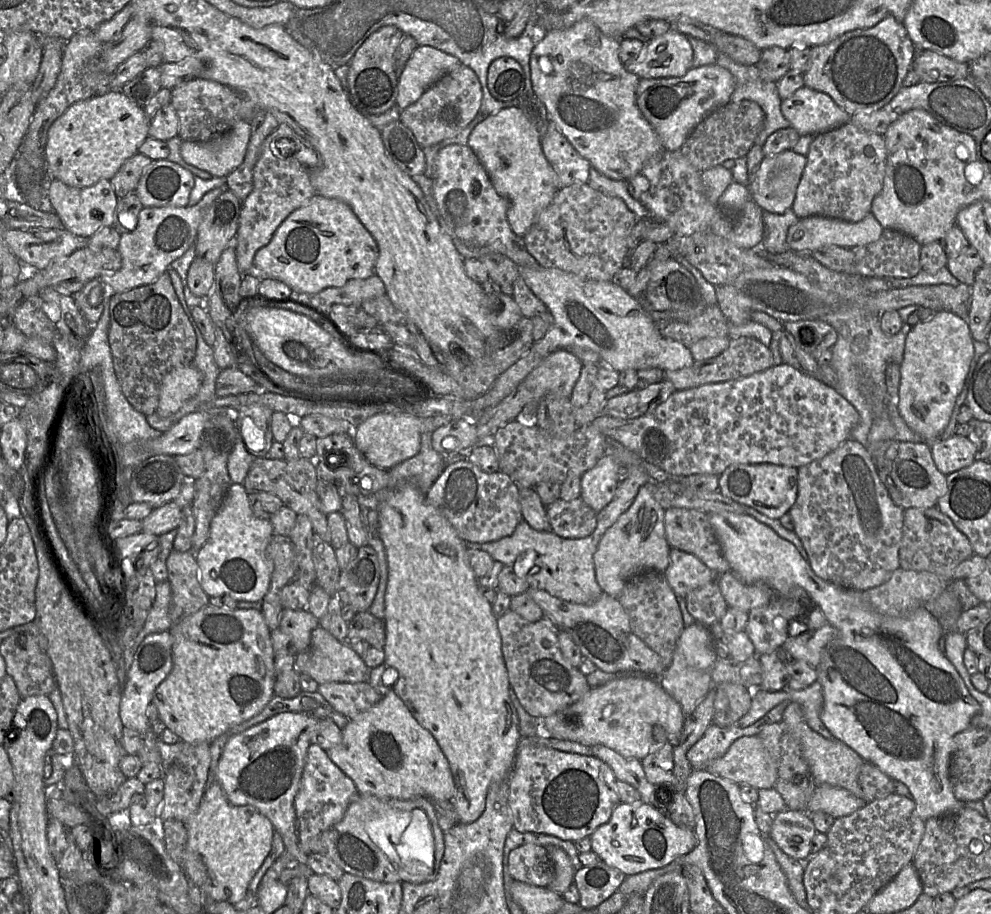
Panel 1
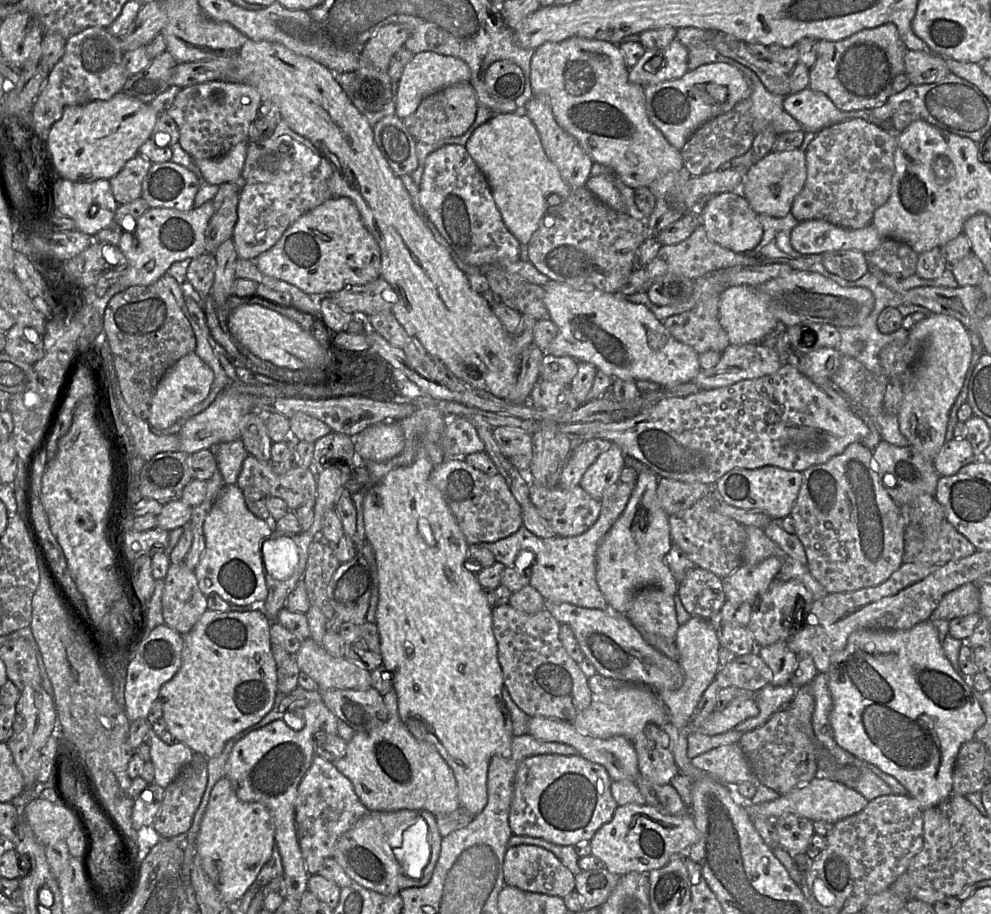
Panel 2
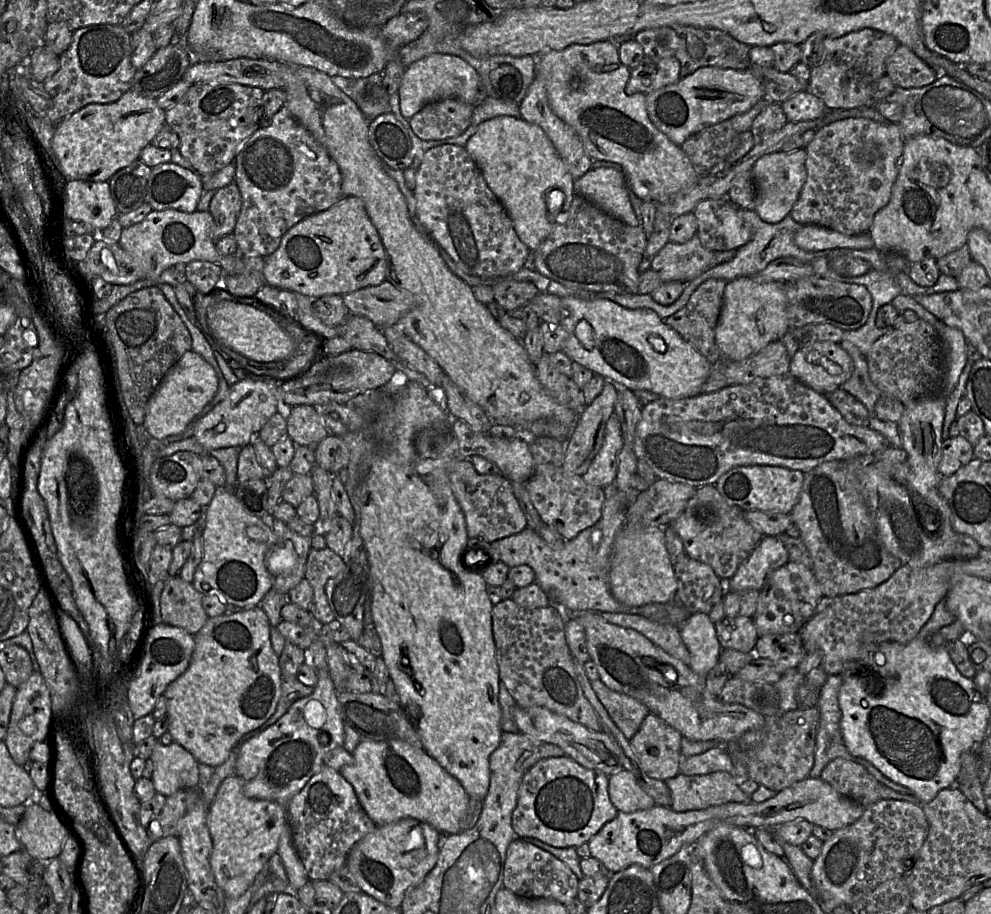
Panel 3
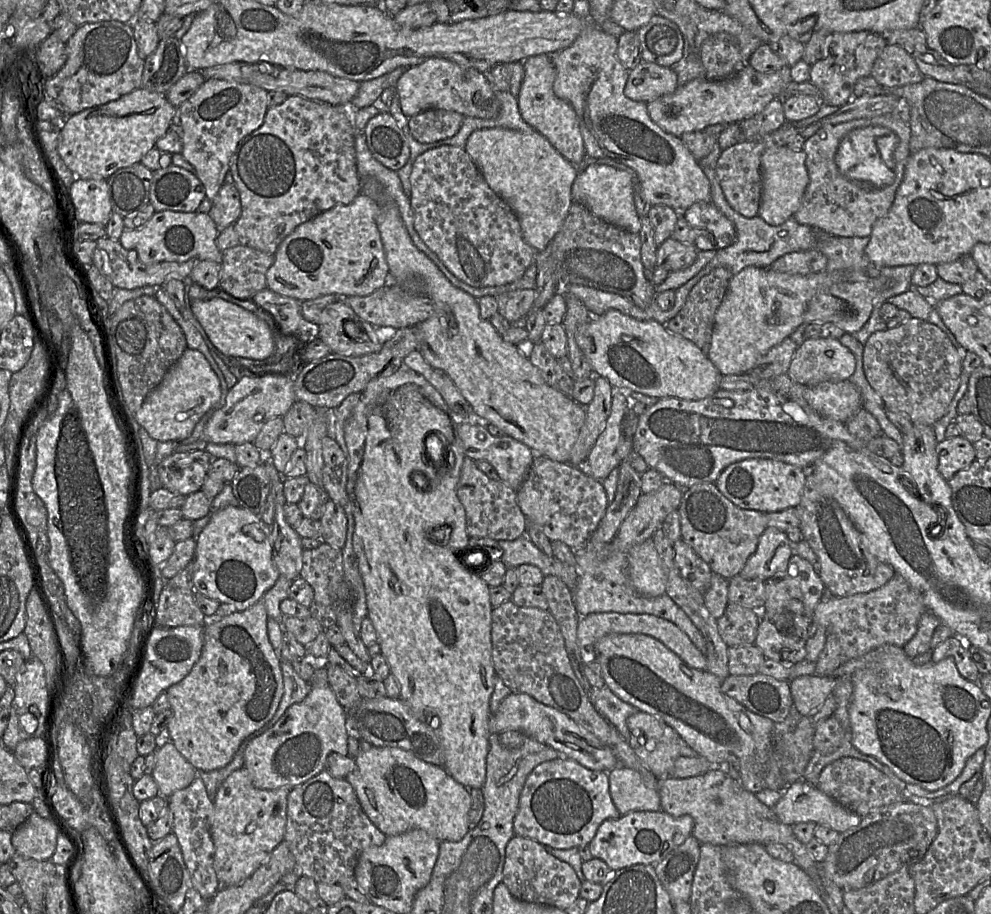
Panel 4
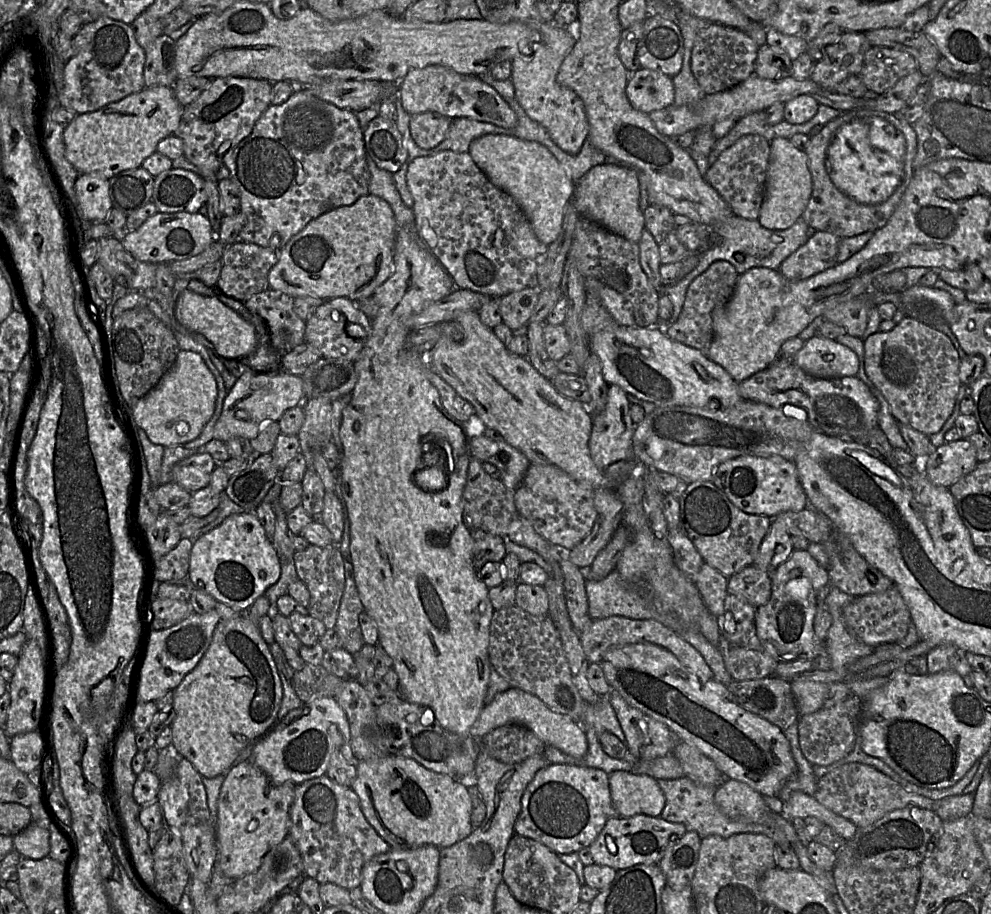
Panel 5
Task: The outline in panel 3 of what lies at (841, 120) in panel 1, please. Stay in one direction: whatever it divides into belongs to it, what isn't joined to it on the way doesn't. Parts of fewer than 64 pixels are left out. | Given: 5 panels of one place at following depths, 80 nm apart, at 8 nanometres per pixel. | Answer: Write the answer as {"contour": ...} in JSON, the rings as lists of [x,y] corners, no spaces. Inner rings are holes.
{"contour":[[[808,90],[790,97],[782,102],[781,106],[789,122],[816,120],[828,110],[823,101]]]}

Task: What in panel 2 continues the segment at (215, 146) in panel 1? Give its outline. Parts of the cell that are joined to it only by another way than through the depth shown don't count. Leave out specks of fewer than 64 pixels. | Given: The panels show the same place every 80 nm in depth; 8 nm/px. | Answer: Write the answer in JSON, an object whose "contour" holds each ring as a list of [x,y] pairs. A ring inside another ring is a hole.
{"contour":[[[245,140],[238,143],[218,158],[193,160],[201,172],[203,182],[221,185],[233,182],[241,177],[248,142],[248,140]]]}

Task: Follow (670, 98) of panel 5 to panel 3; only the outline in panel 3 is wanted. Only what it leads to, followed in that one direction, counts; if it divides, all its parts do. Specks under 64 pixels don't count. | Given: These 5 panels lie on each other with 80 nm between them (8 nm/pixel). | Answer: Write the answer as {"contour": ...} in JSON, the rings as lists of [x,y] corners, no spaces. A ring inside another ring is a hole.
{"contour":[[[644,56],[633,70],[626,84],[627,95],[649,94],[680,80],[680,62],[675,57],[661,58]]]}

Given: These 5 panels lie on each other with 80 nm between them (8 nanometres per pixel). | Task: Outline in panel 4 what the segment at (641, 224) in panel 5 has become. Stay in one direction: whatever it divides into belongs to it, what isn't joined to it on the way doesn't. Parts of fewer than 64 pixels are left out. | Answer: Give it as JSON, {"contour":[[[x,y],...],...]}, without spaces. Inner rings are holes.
{"contour":[[[592,164],[581,170],[575,179],[572,202],[584,205],[597,217],[628,232],[638,234],[641,230],[641,216],[634,203],[634,173],[610,165]]]}

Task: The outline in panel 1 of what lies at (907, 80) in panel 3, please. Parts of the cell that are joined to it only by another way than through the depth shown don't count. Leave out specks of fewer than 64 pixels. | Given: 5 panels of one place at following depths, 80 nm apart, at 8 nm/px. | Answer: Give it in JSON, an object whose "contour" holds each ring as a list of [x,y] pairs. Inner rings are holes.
{"contour":[[[921,50],[915,55],[912,69],[918,74],[920,82],[927,83],[966,79],[970,75],[969,64],[931,50]]]}

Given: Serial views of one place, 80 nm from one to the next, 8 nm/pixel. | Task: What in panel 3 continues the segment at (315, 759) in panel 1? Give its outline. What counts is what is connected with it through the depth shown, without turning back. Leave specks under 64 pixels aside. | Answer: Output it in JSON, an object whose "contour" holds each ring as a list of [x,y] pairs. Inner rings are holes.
{"contour":[[[323,765],[305,786],[295,794],[287,804],[287,823],[291,829],[292,841],[302,861],[309,880],[328,880],[337,869],[346,866],[347,857],[352,847],[377,825],[362,808],[353,786],[340,772]]]}

